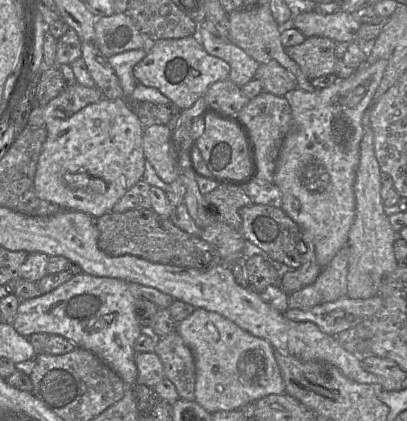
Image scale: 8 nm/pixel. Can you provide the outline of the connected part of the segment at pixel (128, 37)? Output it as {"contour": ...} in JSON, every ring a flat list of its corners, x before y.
{"contour":[[127,13,97,18,94,30,93,43,106,58,130,50,147,49,153,42,139,31]]}

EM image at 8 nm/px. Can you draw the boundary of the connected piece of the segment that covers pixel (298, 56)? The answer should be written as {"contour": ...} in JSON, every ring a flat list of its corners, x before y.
{"contour":[[327,37,306,38,300,45,285,48,304,75,310,80,334,74,337,43]]}

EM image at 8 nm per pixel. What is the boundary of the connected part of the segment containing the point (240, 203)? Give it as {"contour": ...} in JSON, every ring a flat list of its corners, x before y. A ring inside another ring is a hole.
{"contour":[[218,185,213,191,203,196,203,206,206,211,206,206,215,206,217,208,217,216,215,217,218,222,225,223,236,230,240,230,242,220,239,215,239,210,245,206,252,204,251,199,245,193,244,188]]}

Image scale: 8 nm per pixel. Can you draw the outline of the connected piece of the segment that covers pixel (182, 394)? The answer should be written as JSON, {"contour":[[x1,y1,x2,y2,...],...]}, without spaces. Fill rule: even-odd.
{"contour":[[174,331,159,338,154,352,163,364,165,378,174,384,179,398,195,400,195,359,180,335]]}

